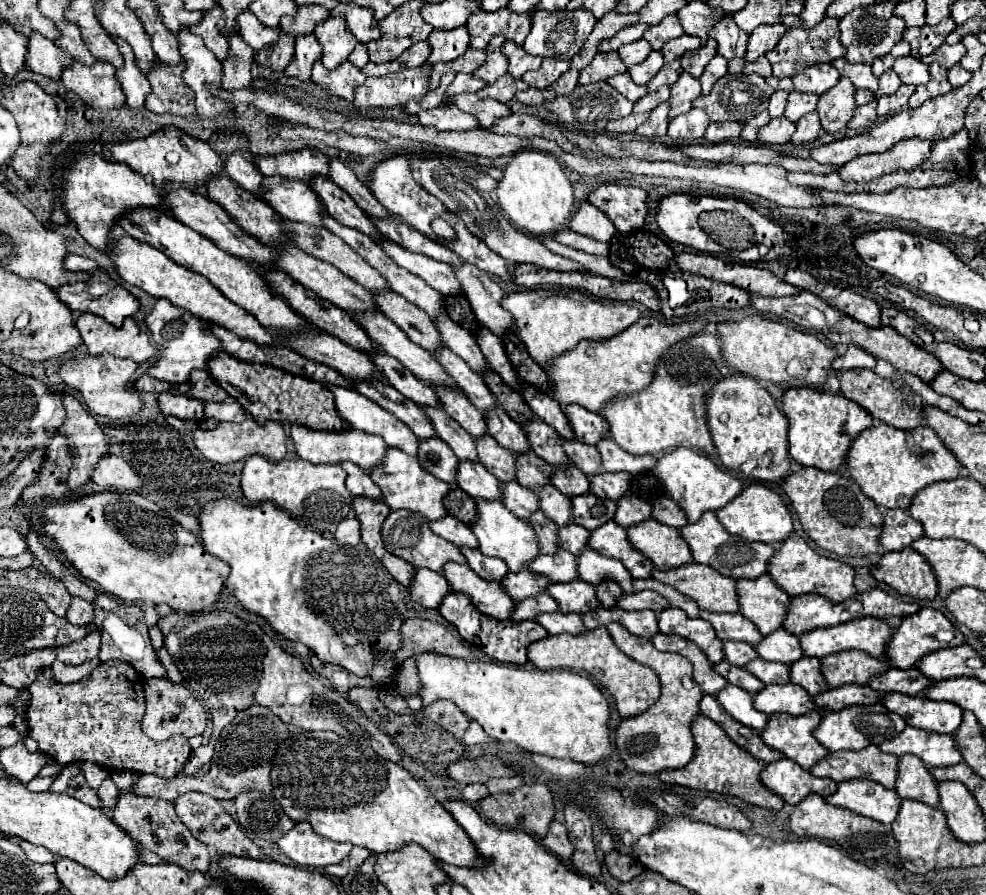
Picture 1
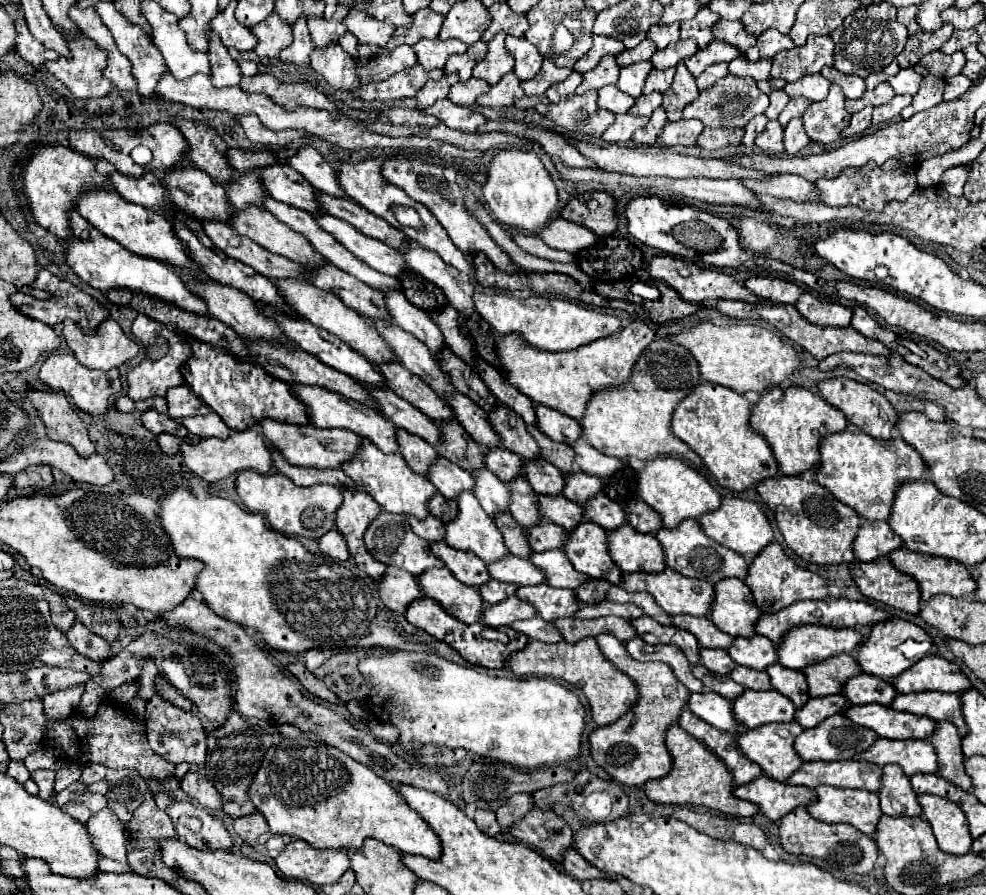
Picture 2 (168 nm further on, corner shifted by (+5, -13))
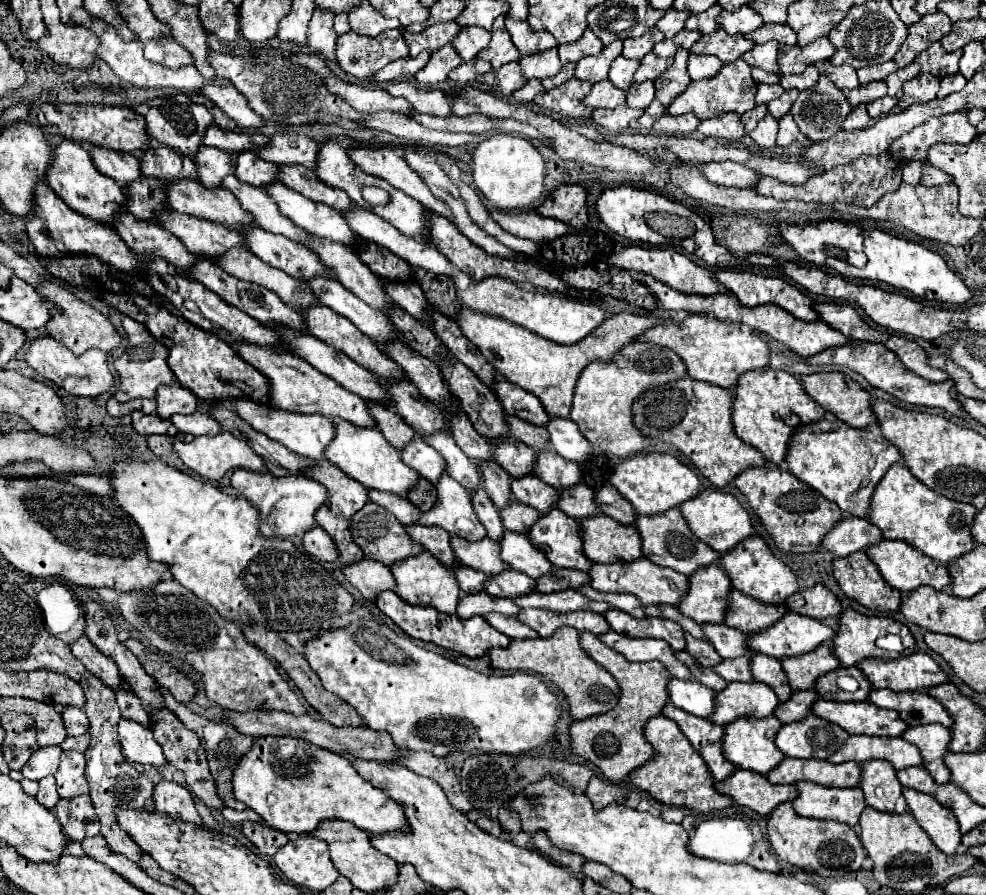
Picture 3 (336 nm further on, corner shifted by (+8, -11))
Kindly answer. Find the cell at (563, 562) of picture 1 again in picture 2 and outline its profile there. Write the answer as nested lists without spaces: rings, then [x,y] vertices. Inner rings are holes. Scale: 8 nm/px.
[[[515,556],[503,558],[487,568],[489,574],[499,582],[511,582],[517,586],[535,586],[547,582],[547,578],[543,576],[543,572],[539,572],[539,568],[535,568],[529,560],[519,560]]]

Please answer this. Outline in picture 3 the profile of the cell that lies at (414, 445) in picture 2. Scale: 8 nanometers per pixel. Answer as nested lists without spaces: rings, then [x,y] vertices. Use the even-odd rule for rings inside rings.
[[[368,402],[368,412],[374,418],[376,428],[396,450],[402,450],[414,438],[414,430],[392,408],[378,402]]]

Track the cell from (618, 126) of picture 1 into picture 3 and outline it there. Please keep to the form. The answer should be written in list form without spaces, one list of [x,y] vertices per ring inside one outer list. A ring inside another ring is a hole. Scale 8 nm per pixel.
[[[626,102],[616,106],[616,108],[596,108],[594,114],[592,114],[592,120],[604,128],[606,132],[614,132],[614,134],[620,134],[620,132],[626,132],[630,122],[640,118],[642,116],[642,110],[636,110],[636,108],[630,108]]]

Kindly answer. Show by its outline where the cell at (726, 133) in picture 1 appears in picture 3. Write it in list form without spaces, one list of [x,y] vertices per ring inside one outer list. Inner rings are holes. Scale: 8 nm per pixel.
[[[728,112],[728,114],[722,114],[718,118],[700,122],[698,132],[702,136],[720,138],[720,140],[738,140],[746,134],[744,126],[740,122],[740,114],[736,114],[736,112]]]

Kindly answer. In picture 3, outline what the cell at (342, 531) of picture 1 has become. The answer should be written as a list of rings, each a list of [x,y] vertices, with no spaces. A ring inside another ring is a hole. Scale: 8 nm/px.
[[[320,526],[310,528],[304,534],[302,544],[304,544],[304,550],[308,554],[316,556],[322,562],[334,562],[334,560],[338,560],[338,552],[336,552],[336,546],[334,546],[332,538],[328,538],[328,534]]]

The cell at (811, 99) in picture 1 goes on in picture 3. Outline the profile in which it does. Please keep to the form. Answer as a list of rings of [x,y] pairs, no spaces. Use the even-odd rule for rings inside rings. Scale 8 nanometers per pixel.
[[[786,90],[780,98],[774,98],[772,102],[768,102],[768,112],[770,112],[776,120],[780,120],[784,114],[790,112],[790,106],[792,106],[792,102],[796,100],[796,96],[798,96],[798,90]]]

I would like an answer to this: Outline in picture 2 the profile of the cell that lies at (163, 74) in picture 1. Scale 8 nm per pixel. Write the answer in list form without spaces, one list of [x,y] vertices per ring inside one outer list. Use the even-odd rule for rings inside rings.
[[[99,2],[97,6],[95,6],[95,10],[97,10],[97,14],[101,16],[101,20],[103,20],[103,24],[111,30],[111,34],[113,34],[113,38],[115,38],[115,44],[119,46],[119,50],[129,58],[129,62],[133,64],[133,76],[137,78],[137,82],[139,82],[139,96],[141,98],[151,98],[151,100],[161,100],[157,94],[155,94],[155,86],[157,86],[157,82],[163,78],[163,74],[165,72],[169,72],[169,68],[167,68],[167,64],[163,62],[163,56],[159,56],[159,50],[147,40],[147,36],[143,34],[143,30],[139,28],[139,26],[135,26],[135,24],[131,24],[131,22],[127,22],[127,18],[125,16],[121,16],[117,10],[115,10],[115,6],[113,6],[113,2]]]

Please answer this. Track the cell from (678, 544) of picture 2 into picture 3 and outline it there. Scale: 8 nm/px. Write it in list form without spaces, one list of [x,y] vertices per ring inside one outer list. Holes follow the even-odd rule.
[[[678,508],[666,510],[660,516],[638,516],[634,522],[640,538],[642,538],[642,554],[644,558],[652,560],[658,566],[666,566],[672,568],[684,576],[696,572],[702,566],[708,566],[712,562],[718,562],[720,554],[714,552],[710,546],[704,546],[704,542],[700,542],[690,528],[686,526],[684,516],[680,514]]]

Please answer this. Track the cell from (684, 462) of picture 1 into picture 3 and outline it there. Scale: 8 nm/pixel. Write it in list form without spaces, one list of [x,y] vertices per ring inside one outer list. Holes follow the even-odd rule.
[[[636,454],[614,466],[608,482],[634,506],[636,514],[662,514],[698,496],[702,484],[698,476],[672,454]]]

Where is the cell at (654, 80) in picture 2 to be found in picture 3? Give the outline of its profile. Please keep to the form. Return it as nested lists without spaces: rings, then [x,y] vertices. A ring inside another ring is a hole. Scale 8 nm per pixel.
[[[650,52],[650,54],[646,54],[646,56],[640,60],[640,68],[638,68],[636,74],[634,74],[634,82],[656,80],[670,64],[672,64],[672,60],[658,58],[654,52]]]

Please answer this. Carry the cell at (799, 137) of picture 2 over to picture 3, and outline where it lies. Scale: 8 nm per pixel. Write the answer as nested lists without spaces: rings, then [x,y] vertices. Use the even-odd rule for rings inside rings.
[[[786,114],[784,118],[778,120],[778,146],[788,146],[792,144],[794,140],[798,140],[800,136],[800,130],[792,118],[792,114]]]

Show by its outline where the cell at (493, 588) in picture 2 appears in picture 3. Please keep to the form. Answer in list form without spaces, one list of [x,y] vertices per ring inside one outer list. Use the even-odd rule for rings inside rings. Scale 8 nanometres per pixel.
[[[456,564],[456,566],[454,566],[454,578],[456,578],[460,590],[466,592],[466,594],[470,594],[470,592],[480,592],[480,590],[484,590],[484,582],[486,582],[490,576],[484,574],[484,572],[472,570],[472,568],[468,568],[468,566]]]

